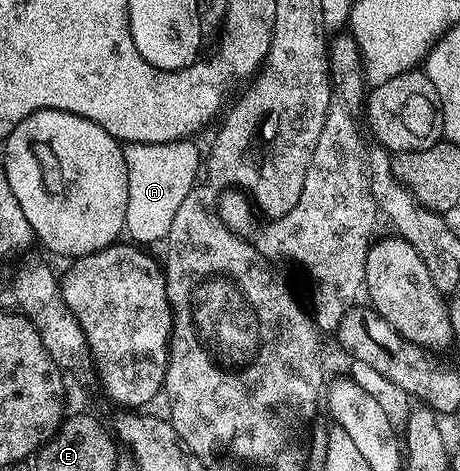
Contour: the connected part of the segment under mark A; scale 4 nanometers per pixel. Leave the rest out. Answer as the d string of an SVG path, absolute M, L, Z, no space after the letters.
M178 138L163 143L135 143L128 144L123 149L123 157L127 163L127 177L129 178L129 198L125 206L125 232L136 245L151 246L166 241L169 230L173 226L173 218L177 218L177 209L181 202L195 187L197 177L201 172L201 152L199 148L187 138Z

